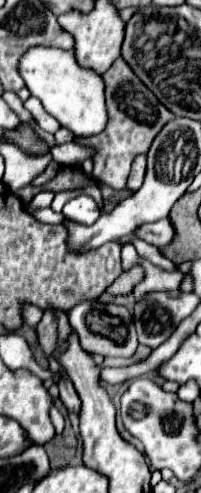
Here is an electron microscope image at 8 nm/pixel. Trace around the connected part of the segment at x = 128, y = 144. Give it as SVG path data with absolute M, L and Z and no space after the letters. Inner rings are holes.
M117 58L115 64L111 64L111 68L103 74L103 80L105 80L105 96L109 112L107 128L97 136L77 138L77 142L93 146L97 150L97 154L93 156L95 162L93 176L103 184L121 190L125 188L133 158L149 150L153 138L163 128L163 124L167 124L173 118L173 114L155 98L155 94L151 94L147 86L141 84L135 72L127 68L127 62L123 62L123 58Z

